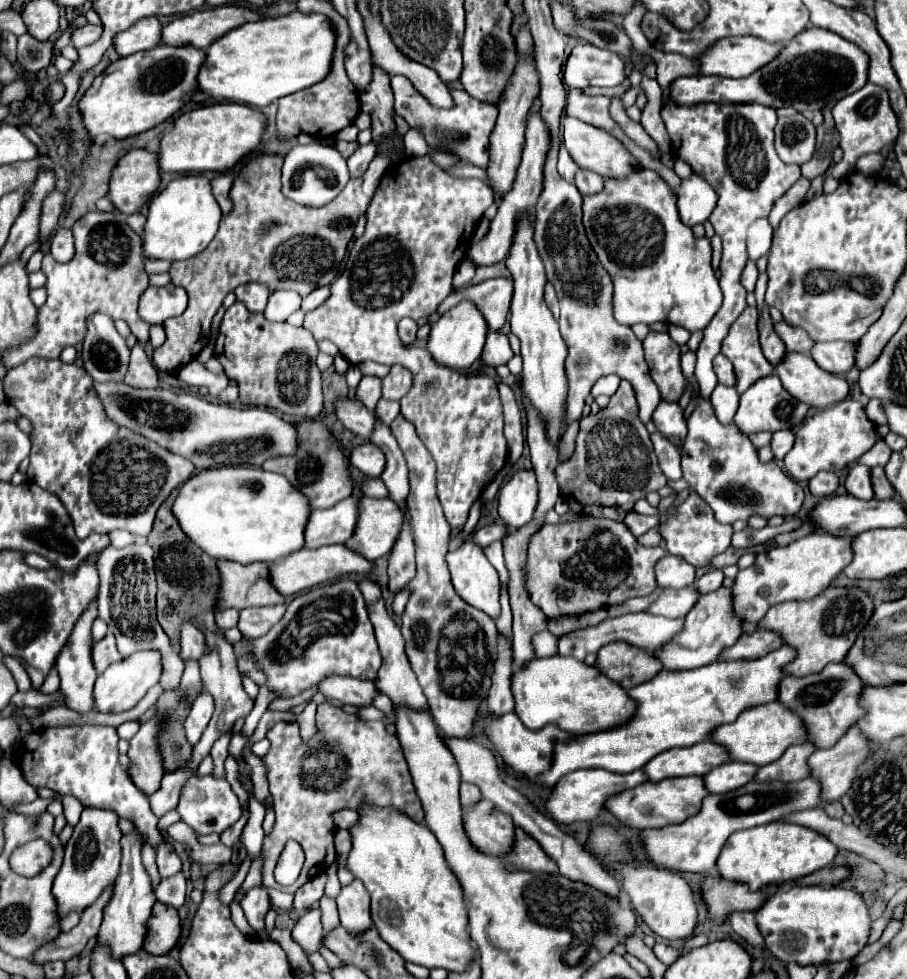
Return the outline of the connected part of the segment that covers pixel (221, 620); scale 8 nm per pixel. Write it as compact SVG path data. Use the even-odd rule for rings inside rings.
M227 608L227 610L221 610L215 614L215 622L217 622L217 626L221 626L221 630L237 626L237 620L239 620L237 608Z

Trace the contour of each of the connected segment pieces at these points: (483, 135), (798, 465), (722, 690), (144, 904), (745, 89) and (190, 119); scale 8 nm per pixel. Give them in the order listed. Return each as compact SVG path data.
M393 76L391 78L391 88L393 88L393 94L395 94L395 112L409 126L421 126L423 128L423 134L425 134L425 140L427 140L429 148L447 146L463 162L471 162L479 168L489 166L489 160L491 160L489 158L489 136L491 136L493 126L495 126L497 106L479 102L479 100L471 98L465 90L453 90L455 108L437 110L437 108L429 106L429 102L425 102L425 98L421 98L421 94L413 88L413 84L405 76Z
M843 400L817 410L813 418L807 418L795 432L795 444L785 456L787 474L797 480L809 480L821 470L841 472L847 464L857 462L877 442L877 432L873 422L867 418L863 406L855 400Z
M781 646L779 650L769 652L765 658L749 662L713 662L697 670L679 670L677 674L661 670L649 682L643 682L627 692L635 700L637 710L625 724L593 734L573 736L571 740L557 740L553 746L551 768L543 774L529 778L513 772L511 766L505 766L505 772L511 778L525 780L535 788L555 786L563 774L581 768L603 768L617 774L635 772L667 748L693 746L697 740L705 740L713 728L735 722L741 710L761 704L761 694L765 696L765 702L777 700L777 686L785 676L781 668L793 658L795 650Z
M131 832L123 836L121 840L123 846L123 860L121 860L121 872L115 880L113 888L113 898L103 910L103 924L99 928L97 942L109 946L111 956L115 960L121 960L127 954L135 954L143 948L143 940L147 936L147 922L151 918L151 910L155 904L155 894L151 888L151 880L143 868L141 862L141 842L139 842L139 832Z
M811 26L791 38L787 46L781 50L779 58L773 58L763 66L763 70L757 70L745 78L713 78L713 76L683 76L671 82L669 86L669 102L675 102L677 106L697 106L697 104L763 104L769 108L781 108L781 106L793 106L797 112L805 110L821 110L827 104L835 104L841 98L853 94L867 82L867 56L859 46L853 46L853 42L847 42L845 38L825 30Z
M213 102L203 108L193 108L175 118L169 132L163 134L159 144L159 170L161 172L227 172L245 154L259 146L265 116L243 104Z

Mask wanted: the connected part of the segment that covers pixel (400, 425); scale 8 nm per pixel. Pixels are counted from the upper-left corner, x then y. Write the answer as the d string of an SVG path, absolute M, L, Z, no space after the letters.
M397 416L389 426L405 454L409 466L409 498L407 510L411 516L415 552L417 552L417 574L403 588L409 592L405 612L401 616L401 630L405 638L405 652L409 656L411 668L427 696L431 716L437 728L447 738L465 738L477 720L477 710L485 704L485 694L489 690L493 674L493 654L495 654L495 620L483 610L467 604L459 594L455 594L445 554L449 552L451 528L445 522L441 504L435 494L435 462L419 440L415 426Z

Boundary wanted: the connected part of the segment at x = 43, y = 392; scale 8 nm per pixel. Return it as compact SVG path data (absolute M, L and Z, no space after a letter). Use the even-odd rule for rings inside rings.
M31 358L25 364L11 368L3 378L3 386L7 402L13 404L21 416L29 418L33 426L27 478L61 498L79 538L87 538L93 532L109 534L113 530L127 530L135 536L147 536L153 528L153 518L161 502L173 488L181 486L195 472L195 466L187 458L171 454L167 448L109 420L93 386L93 378L89 378L89 374L75 364Z

